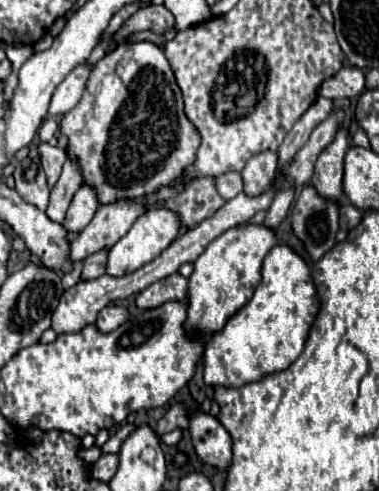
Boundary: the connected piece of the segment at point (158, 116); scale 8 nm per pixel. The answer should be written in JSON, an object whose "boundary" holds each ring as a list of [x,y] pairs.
{"boundary":[[[120,41],[120,43],[118,43],[118,49],[114,49],[114,53],[110,53],[110,51],[106,53],[106,55],[94,65],[94,69],[92,69],[92,73],[90,73],[90,79],[88,79],[88,83],[86,83],[86,91],[84,91],[80,103],[62,117],[60,131],[68,137],[68,149],[70,149],[70,153],[76,157],[76,163],[78,163],[78,167],[80,167],[82,175],[84,175],[84,183],[96,187],[100,203],[112,203],[112,201],[124,199],[124,197],[128,197],[128,199],[140,197],[140,195],[146,195],[146,193],[156,191],[160,185],[168,185],[170,181],[174,181],[174,179],[180,177],[180,173],[182,173],[182,169],[184,169],[186,165],[190,165],[190,163],[194,161],[194,153],[196,153],[196,149],[198,149],[198,145],[200,145],[200,135],[198,135],[196,127],[186,119],[184,99],[182,99],[182,93],[180,93],[180,89],[178,89],[178,85],[176,85],[176,79],[174,79],[174,73],[172,73],[172,69],[170,69],[170,63],[168,63],[168,59],[164,57],[164,51],[158,49],[158,45],[150,45],[150,41]]]}

